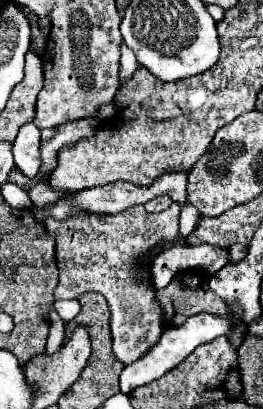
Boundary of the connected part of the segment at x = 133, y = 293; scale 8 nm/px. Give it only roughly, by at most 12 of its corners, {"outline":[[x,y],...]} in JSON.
{"outline":[[182,203],[46,219],[54,301],[102,293],[116,359],[162,333],[144,255],[179,237]]}

